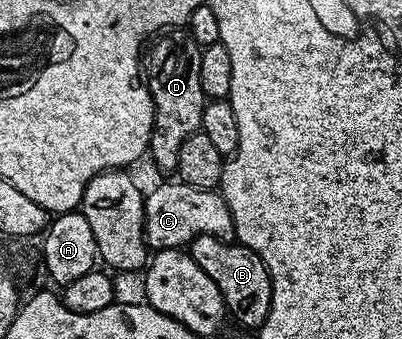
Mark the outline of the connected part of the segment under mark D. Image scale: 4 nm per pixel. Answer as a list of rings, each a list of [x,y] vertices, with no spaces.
[[[183,28],[160,33],[150,46],[145,54],[145,85],[151,93],[155,115],[149,158],[155,161],[157,169],[174,172],[177,168],[177,155],[181,152],[181,144],[185,144],[189,136],[200,133],[199,125],[205,105],[201,88],[203,52],[197,40],[193,40],[193,36]]]

